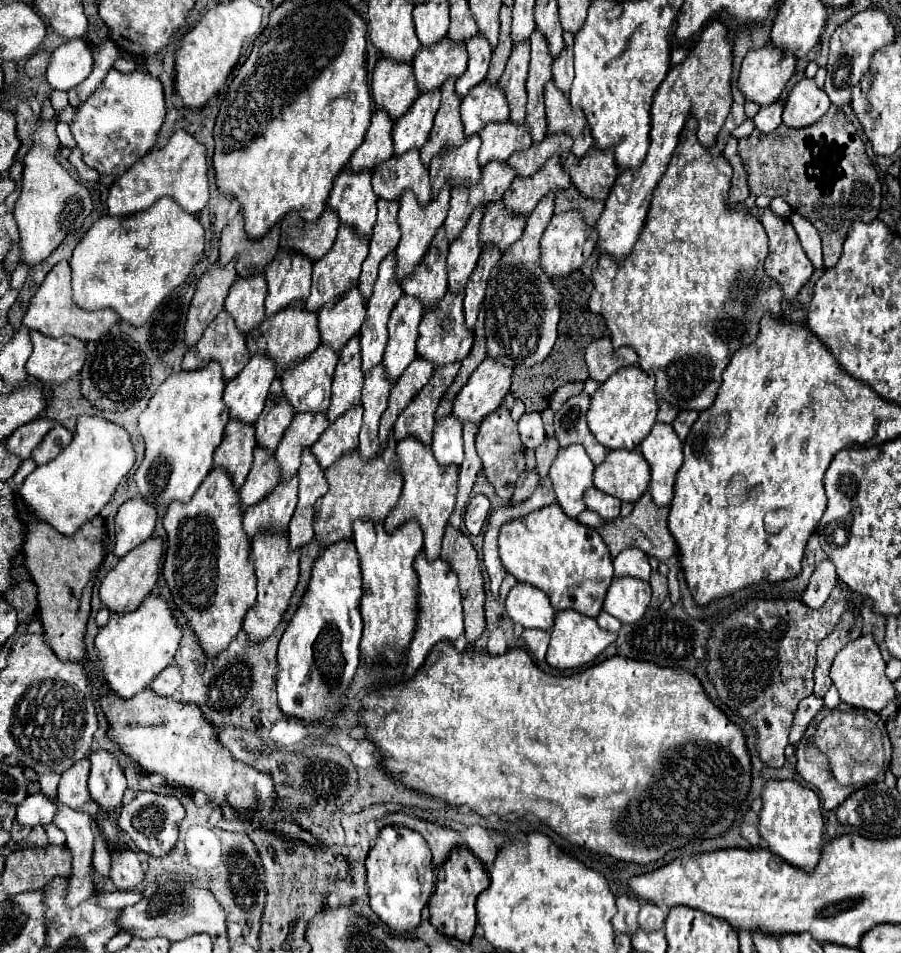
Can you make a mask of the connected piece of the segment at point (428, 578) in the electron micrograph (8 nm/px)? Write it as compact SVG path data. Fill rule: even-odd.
M423 551L415 559L415 571L419 577L419 623L417 623L415 639L407 651L405 679L413 677L417 673L417 669L425 663L433 645L437 645L439 641L455 643L459 639L459 635L463 635L463 611L461 611L461 593L459 593L457 575L441 559L429 563L425 559Z

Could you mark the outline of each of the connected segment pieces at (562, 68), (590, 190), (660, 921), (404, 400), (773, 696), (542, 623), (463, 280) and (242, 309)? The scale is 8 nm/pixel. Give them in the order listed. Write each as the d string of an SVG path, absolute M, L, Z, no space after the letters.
M565 33L563 39L565 39L565 49L557 57L557 61L553 61L553 83L563 95L567 95L573 81L573 37Z
M599 149L589 151L589 155L581 159L581 163L577 163L577 159L573 159L573 153L569 153L569 159L563 161L563 167L569 173L575 189L583 197L595 201L605 201L609 197L609 191L619 175L611 151Z
M645 903L639 911L639 927L643 931L659 931L665 927L667 911L663 907L653 907L653 903Z
M415 359L411 367L405 369L405 375L401 375L401 379L397 381L397 387L391 389L389 405L379 425L379 453L383 453L397 417L417 397L417 393L429 383L431 373L433 373L433 367L429 367L429 363L421 363L421 359Z
M839 587L819 609L809 609L797 599L751 599L745 607L713 629L707 645L709 679L713 681L721 701L757 727L759 755L769 767L781 767L785 763L785 747L789 745L797 707L813 693L817 645L835 629L847 597L851 597L855 609L859 609L861 599L841 591Z
M517 583L505 601L507 613L515 625L523 629L545 629L553 627L555 609L551 607L545 593L537 591L533 585Z
M473 215L469 227L465 227L461 239L449 247L447 255L447 273L449 273L449 289L459 295L469 283L469 275L473 273L477 259L481 255L479 249L479 225L483 215Z
M255 275L237 279L225 299L225 311L233 317L237 329L247 335L265 317L265 277Z

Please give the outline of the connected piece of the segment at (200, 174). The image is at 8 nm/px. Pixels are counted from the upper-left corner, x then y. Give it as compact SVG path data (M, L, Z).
M175 131L169 143L159 151L149 151L139 159L127 173L123 173L109 189L107 209L109 215L125 217L147 209L153 201L169 195L187 213L199 213L209 201L209 181L207 181L207 149L197 143L189 133Z

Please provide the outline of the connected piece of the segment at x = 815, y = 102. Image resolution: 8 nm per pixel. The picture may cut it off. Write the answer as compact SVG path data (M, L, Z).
M803 79L791 89L785 101L783 123L793 129L809 127L827 113L829 105L831 103L825 91L819 89L813 79Z

